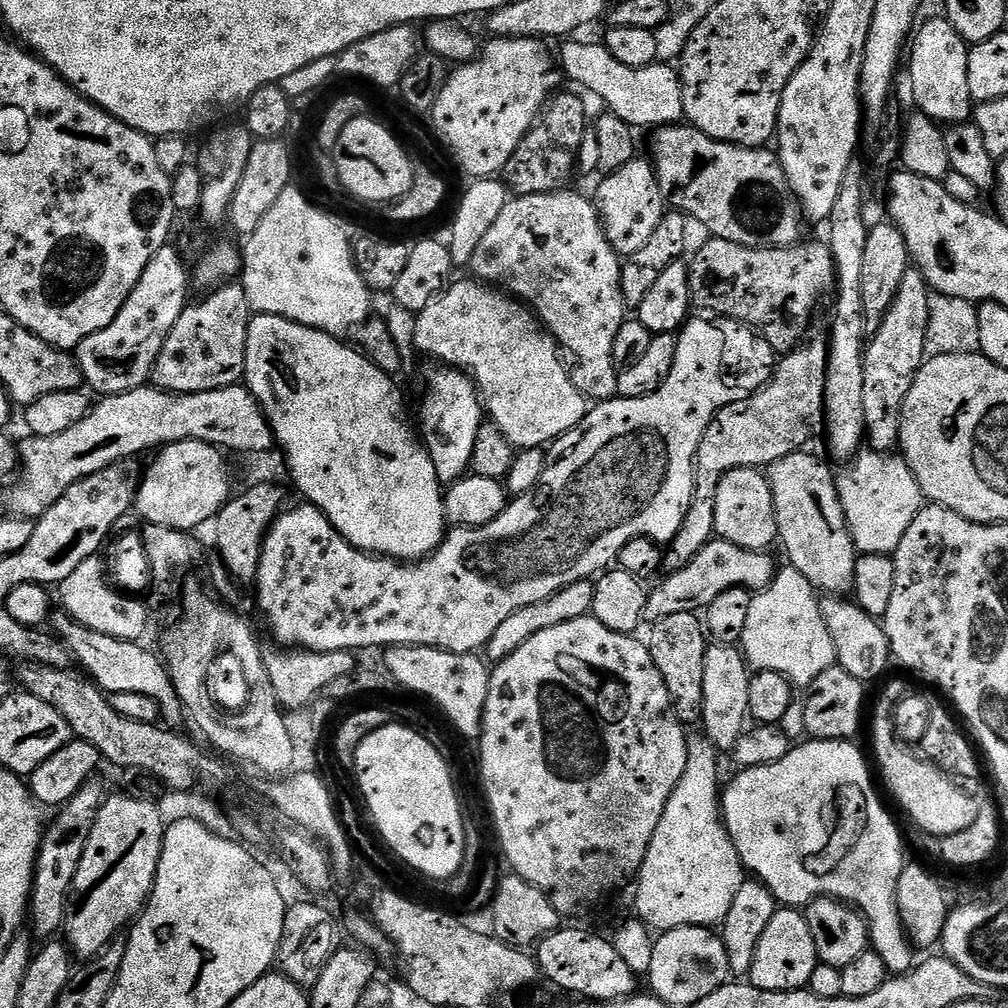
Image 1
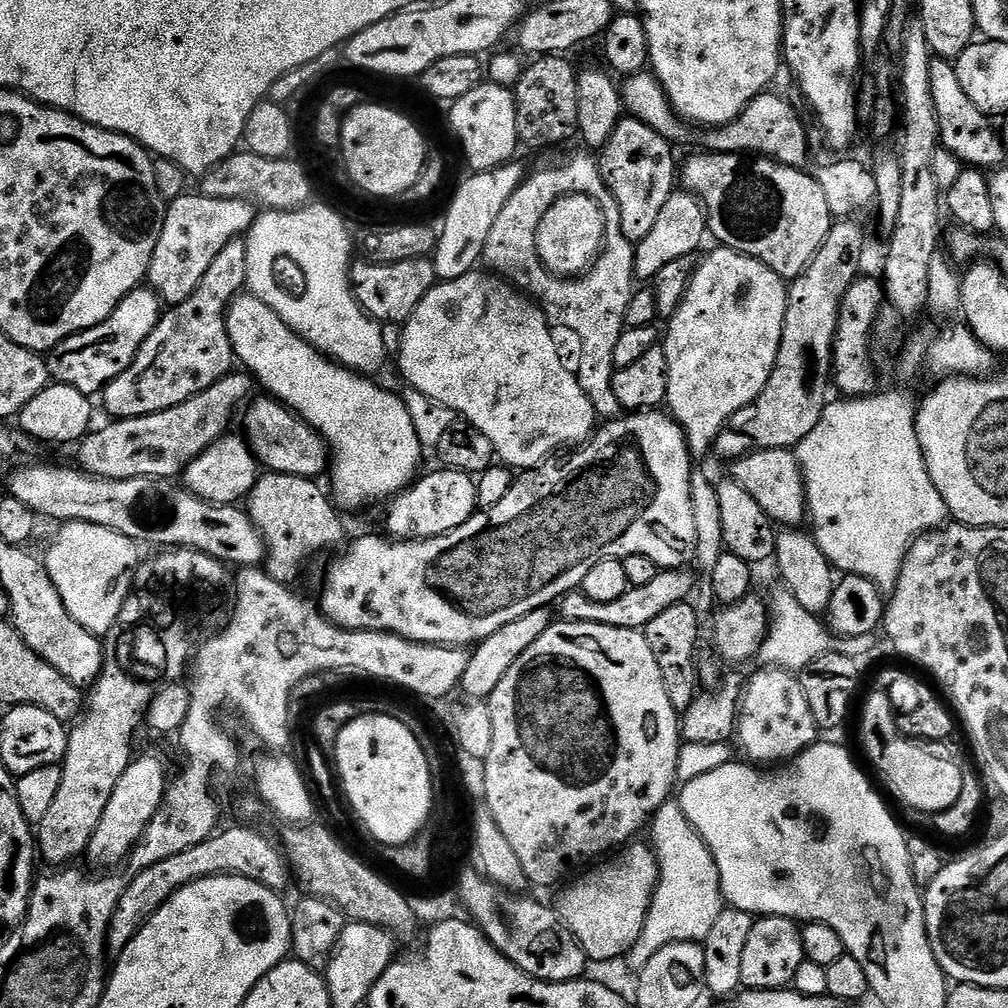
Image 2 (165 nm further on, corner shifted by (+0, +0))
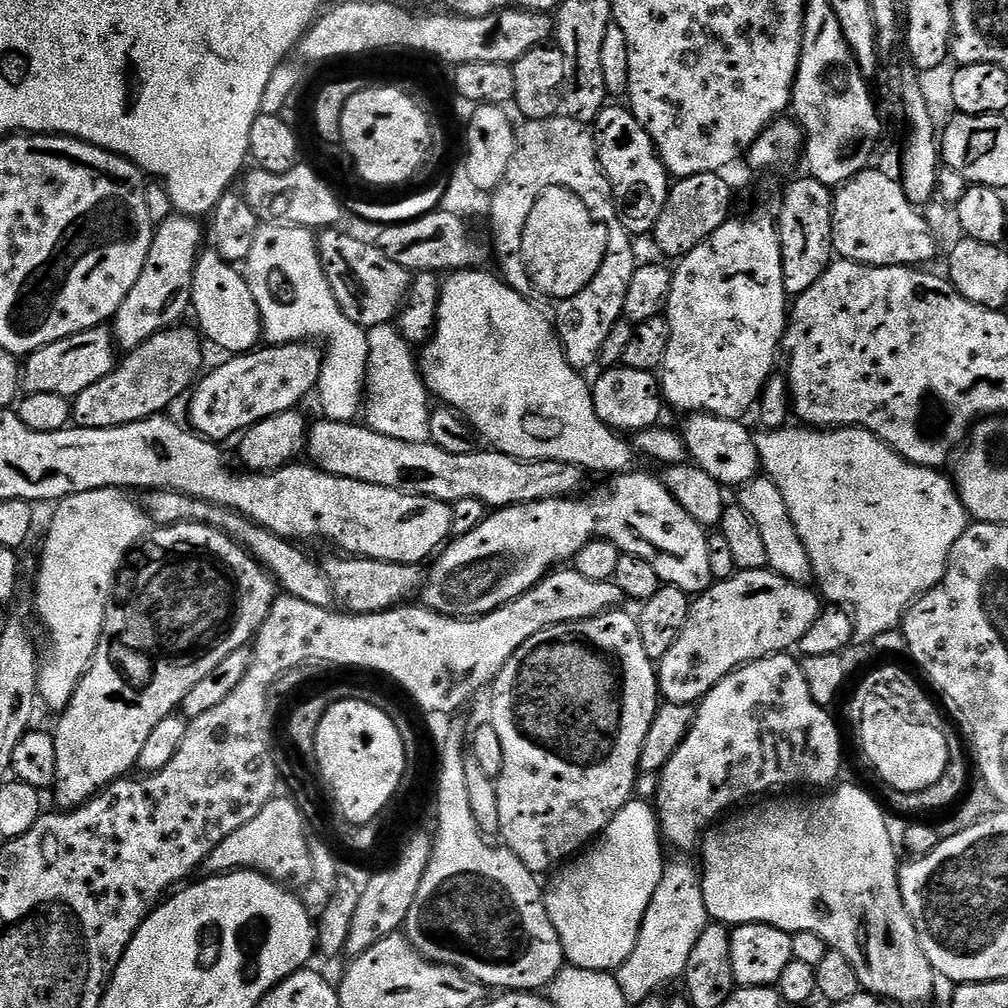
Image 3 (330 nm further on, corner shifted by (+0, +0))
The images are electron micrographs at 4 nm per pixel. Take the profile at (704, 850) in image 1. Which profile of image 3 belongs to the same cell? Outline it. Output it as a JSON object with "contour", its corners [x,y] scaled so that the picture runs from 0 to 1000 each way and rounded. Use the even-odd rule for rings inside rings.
{"contour":[[[664,856],[645,895],[625,950],[621,950],[619,957],[609,964],[624,998],[634,998],[637,993],[648,991],[654,980],[678,969],[681,954],[685,954],[685,942],[692,938],[692,931],[696,931],[696,923],[703,916],[695,866],[691,862],[689,865],[683,857]]]}

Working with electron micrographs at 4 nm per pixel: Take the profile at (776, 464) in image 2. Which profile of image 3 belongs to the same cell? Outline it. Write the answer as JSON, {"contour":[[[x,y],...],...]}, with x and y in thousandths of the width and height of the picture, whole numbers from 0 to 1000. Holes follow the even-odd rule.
{"contour":[[[692,409],[684,412],[680,417],[683,418],[680,419],[679,425],[677,424],[677,432],[683,443],[686,459],[689,463],[695,464],[700,470],[704,470],[704,474],[708,474],[711,480],[733,482],[755,471],[756,459],[754,450],[750,445],[750,434],[747,426],[744,427],[738,422],[739,418],[737,416],[725,417],[715,413],[705,413],[702,409]]]}

